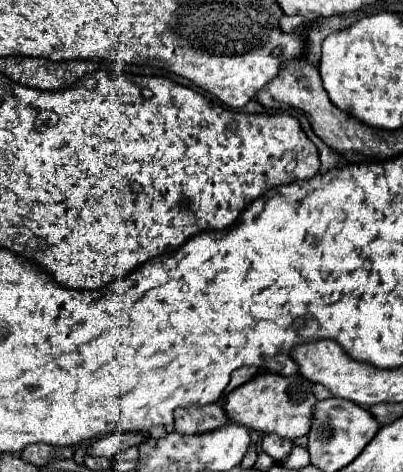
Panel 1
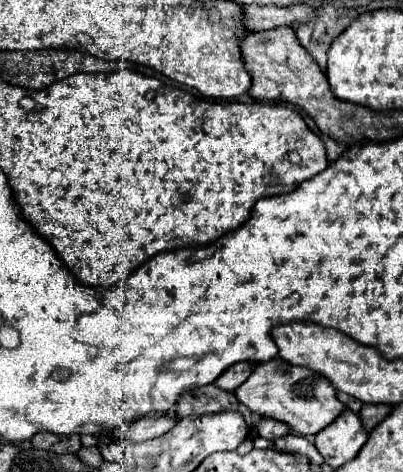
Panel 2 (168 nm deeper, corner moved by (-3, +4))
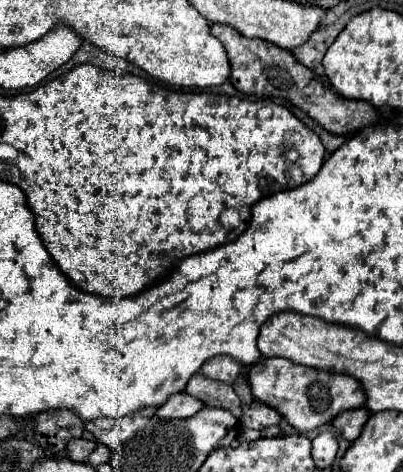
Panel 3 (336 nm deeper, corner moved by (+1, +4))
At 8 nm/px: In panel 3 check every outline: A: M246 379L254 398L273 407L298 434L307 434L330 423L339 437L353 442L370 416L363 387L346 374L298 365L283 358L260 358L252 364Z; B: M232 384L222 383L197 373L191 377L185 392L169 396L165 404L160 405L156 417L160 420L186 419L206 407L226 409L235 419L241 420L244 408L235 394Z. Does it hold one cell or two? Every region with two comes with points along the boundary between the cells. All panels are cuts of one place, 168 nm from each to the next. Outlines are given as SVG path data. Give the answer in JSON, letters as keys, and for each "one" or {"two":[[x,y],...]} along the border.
{"A":{"two":[[365,408],[344,410],[330,422]]},"B":{"two":[[185,392],[198,398],[204,405]]}}

